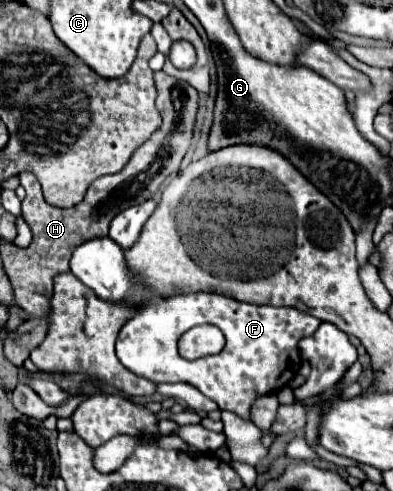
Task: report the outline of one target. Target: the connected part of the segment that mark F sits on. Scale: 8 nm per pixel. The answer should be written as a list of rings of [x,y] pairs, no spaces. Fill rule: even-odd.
[[[186,293],[174,297],[150,297],[136,317],[130,319],[116,341],[116,355],[132,373],[154,383],[188,383],[194,385],[208,399],[216,401],[220,409],[228,409],[244,419],[250,419],[250,407],[256,397],[276,393],[300,369],[298,341],[316,331],[320,321],[294,307],[248,305],[218,293]],[[210,323],[216,325],[224,337],[226,347],[220,355],[186,361],[178,355],[178,339],[190,327]]]

